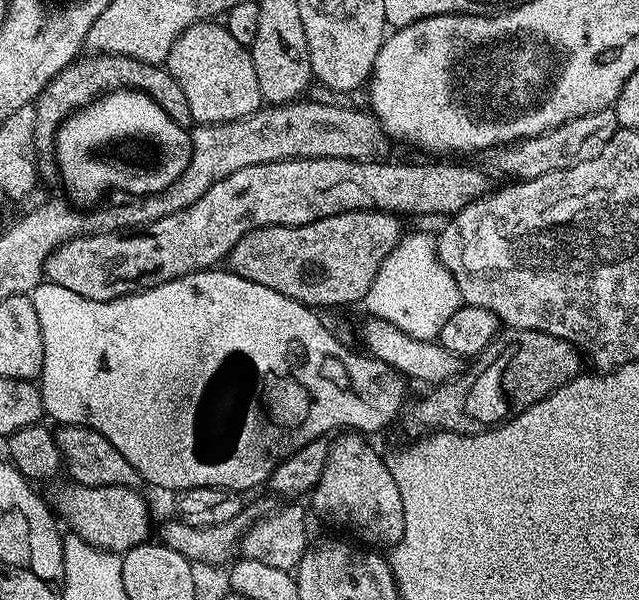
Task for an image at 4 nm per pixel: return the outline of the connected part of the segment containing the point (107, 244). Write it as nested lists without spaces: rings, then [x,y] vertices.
[[[287,158],[283,162],[266,162],[265,164],[253,164],[249,168],[241,168],[241,172],[233,172],[225,176],[225,180],[217,180],[201,200],[197,200],[189,208],[181,208],[173,212],[171,216],[165,216],[157,220],[153,225],[140,229],[138,232],[120,232],[118,234],[103,235],[79,235],[69,239],[56,247],[47,258],[44,264],[44,275],[46,281],[53,284],[61,284],[61,288],[69,288],[69,292],[77,292],[77,296],[85,296],[89,300],[113,300],[126,294],[135,294],[139,290],[148,290],[157,284],[165,284],[169,280],[177,280],[186,274],[192,274],[198,270],[209,270],[218,267],[220,263],[230,254],[231,249],[249,232],[256,230],[258,226],[300,226],[309,224],[313,220],[321,220],[325,216],[337,216],[341,212],[353,212],[354,210],[381,210],[384,214],[443,214],[450,216],[461,208],[473,204],[492,189],[492,175],[486,169],[478,170],[475,166],[461,166],[457,160],[439,160],[443,162],[383,162],[387,160],[368,160],[366,162],[354,162],[352,158]]]

